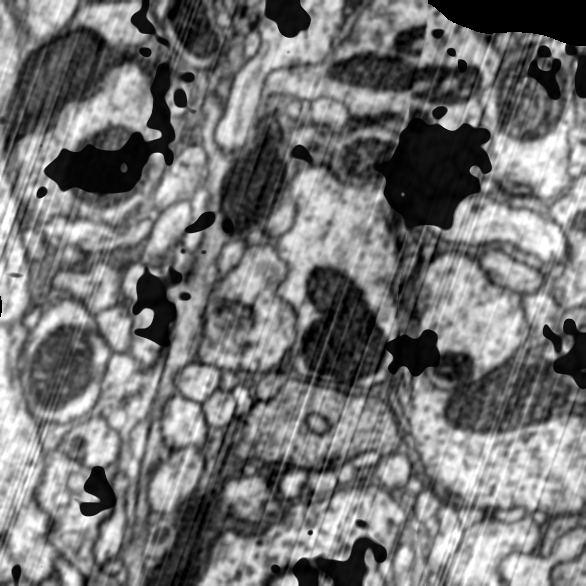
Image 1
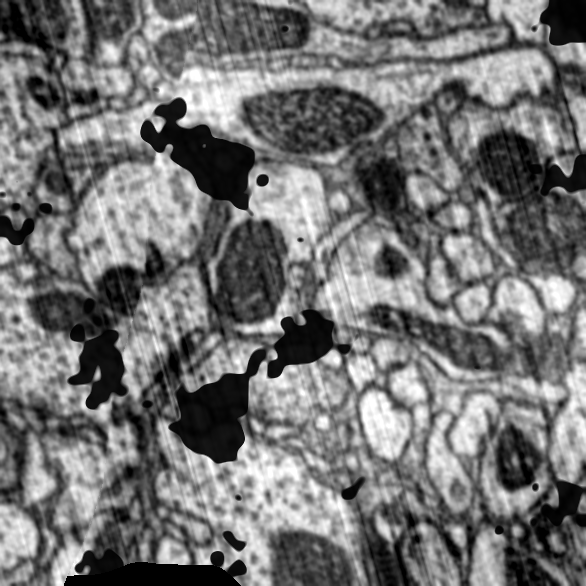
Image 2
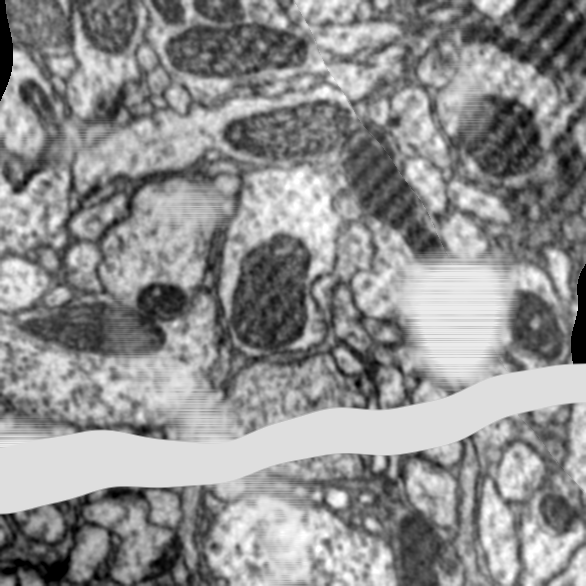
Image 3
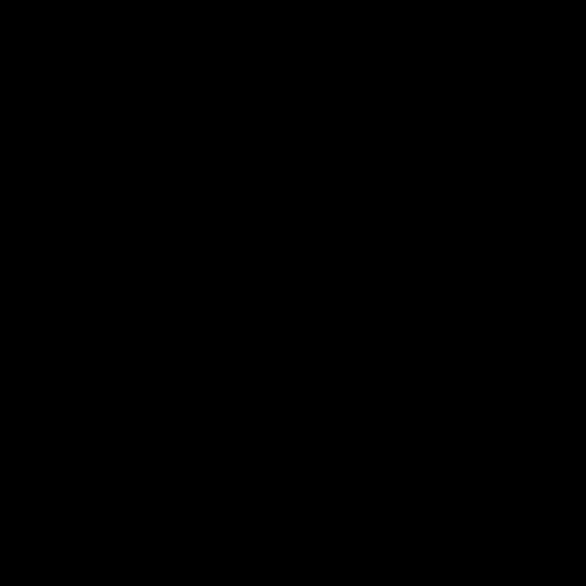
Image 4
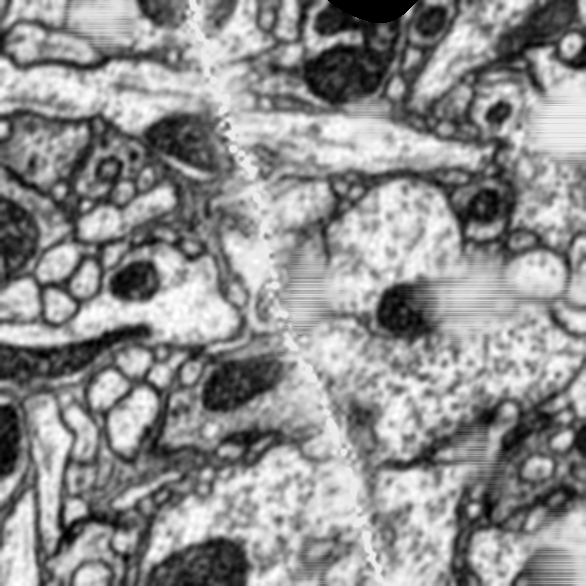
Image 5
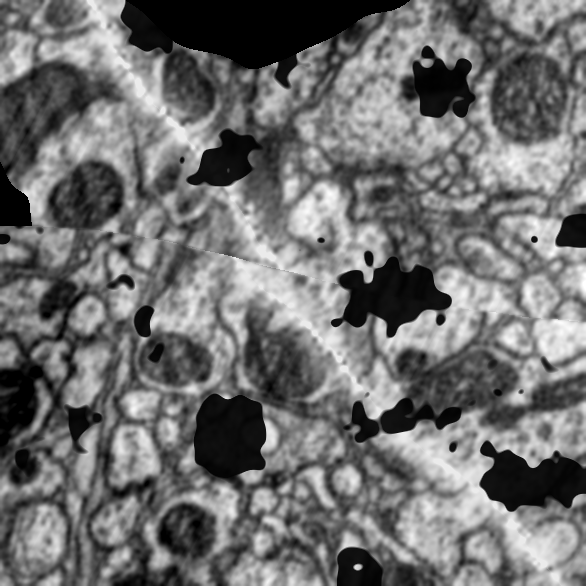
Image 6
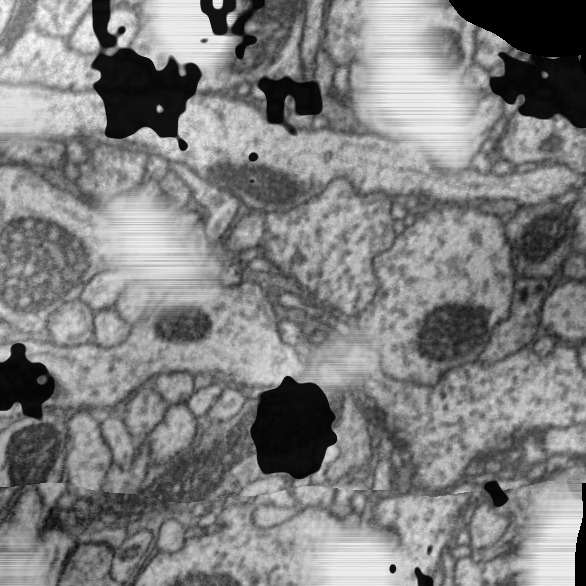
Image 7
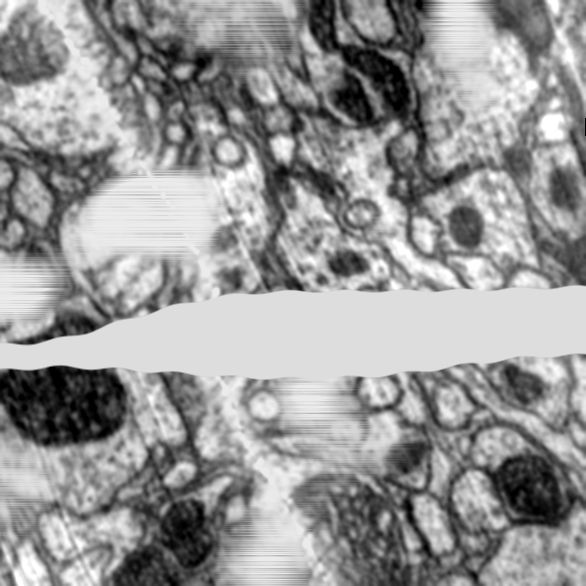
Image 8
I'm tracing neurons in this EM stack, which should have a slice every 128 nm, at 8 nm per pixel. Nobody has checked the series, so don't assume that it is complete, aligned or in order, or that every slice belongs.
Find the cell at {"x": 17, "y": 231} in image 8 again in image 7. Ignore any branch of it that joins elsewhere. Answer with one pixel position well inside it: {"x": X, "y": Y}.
{"x": 574, "y": 267}

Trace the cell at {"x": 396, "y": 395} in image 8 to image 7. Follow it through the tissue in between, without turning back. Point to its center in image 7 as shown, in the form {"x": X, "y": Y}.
{"x": 177, "y": 388}

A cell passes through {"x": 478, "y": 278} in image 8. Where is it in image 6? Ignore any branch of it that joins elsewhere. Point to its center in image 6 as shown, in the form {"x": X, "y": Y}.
{"x": 50, "y": 359}

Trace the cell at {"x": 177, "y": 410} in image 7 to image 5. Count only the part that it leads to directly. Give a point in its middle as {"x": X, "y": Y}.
{"x": 127, "y": 423}

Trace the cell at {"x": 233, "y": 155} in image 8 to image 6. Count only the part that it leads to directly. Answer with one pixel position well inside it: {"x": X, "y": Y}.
{"x": 289, "y": 252}

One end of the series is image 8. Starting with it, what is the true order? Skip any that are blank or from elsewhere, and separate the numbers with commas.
8, 6, 1, 3, 2, 5, 7

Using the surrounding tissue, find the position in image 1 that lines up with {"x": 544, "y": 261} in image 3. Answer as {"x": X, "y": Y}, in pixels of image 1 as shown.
{"x": 57, "y": 285}

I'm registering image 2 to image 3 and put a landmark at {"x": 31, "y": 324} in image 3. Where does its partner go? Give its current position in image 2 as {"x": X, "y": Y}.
{"x": 0, "y": 298}

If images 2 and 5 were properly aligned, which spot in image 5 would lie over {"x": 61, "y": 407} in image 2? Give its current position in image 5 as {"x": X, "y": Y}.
{"x": 457, "y": 432}

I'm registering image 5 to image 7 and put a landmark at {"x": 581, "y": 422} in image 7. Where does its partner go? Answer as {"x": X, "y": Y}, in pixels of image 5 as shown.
{"x": 547, "y": 383}

